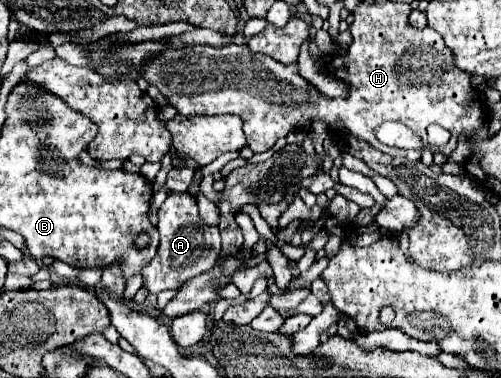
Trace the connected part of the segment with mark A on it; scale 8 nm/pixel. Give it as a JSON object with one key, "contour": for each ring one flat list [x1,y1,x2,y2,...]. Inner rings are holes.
{"contour":[[172,192,162,202,162,206,158,210,158,218,160,218,160,222,158,222,160,246,158,246,158,252,152,258,152,262,148,262,148,266,144,266,144,270,142,270,144,284,152,294,158,294,158,292,170,290,170,288,180,288,184,282,184,276,182,276,184,268,186,268,186,280,208,272,220,254,218,226,208,226,206,222,202,222,202,218,198,216,196,198,192,198,190,194]]}

